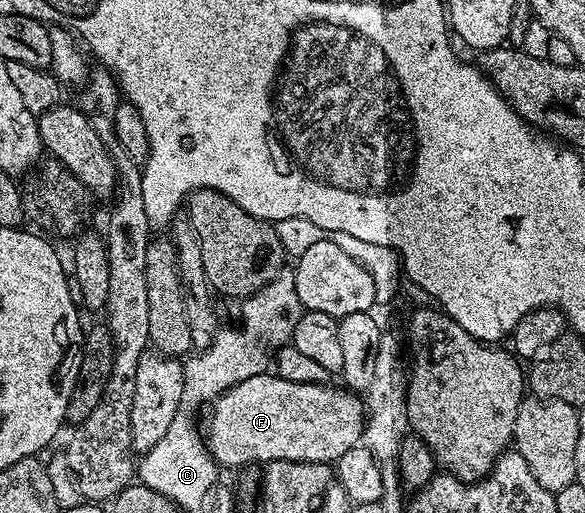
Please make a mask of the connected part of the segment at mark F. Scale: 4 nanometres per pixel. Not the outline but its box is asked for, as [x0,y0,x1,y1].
[204,371,366,469]

